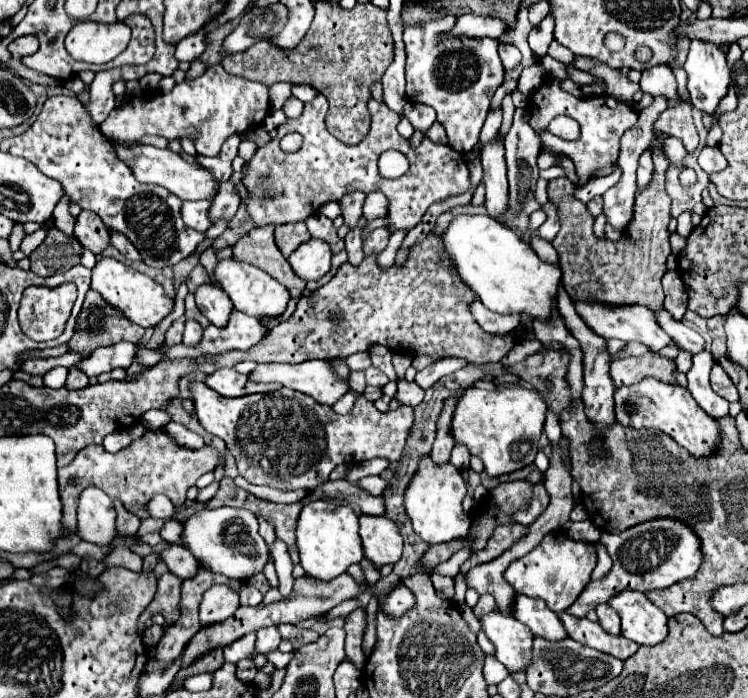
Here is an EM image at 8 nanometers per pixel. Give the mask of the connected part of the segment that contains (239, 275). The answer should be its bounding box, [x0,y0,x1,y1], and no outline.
[214,256,288,316]

